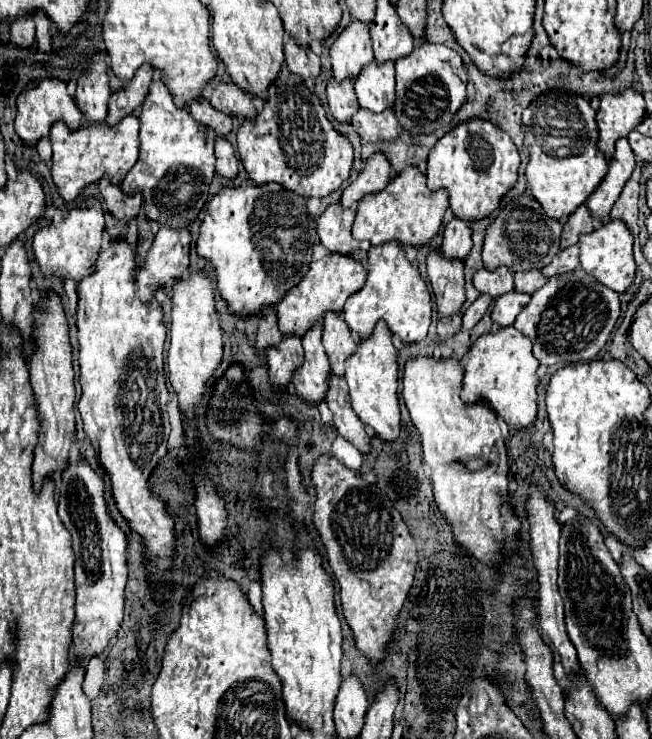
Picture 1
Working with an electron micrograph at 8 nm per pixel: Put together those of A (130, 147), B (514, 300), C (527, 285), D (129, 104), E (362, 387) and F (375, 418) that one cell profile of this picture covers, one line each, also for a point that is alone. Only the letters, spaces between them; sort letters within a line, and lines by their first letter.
A
B
C
D
E F

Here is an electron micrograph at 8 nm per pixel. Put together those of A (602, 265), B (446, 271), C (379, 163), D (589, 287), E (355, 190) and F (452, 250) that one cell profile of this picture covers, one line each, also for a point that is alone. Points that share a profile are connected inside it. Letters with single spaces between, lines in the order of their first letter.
A
B
C E
D
F

